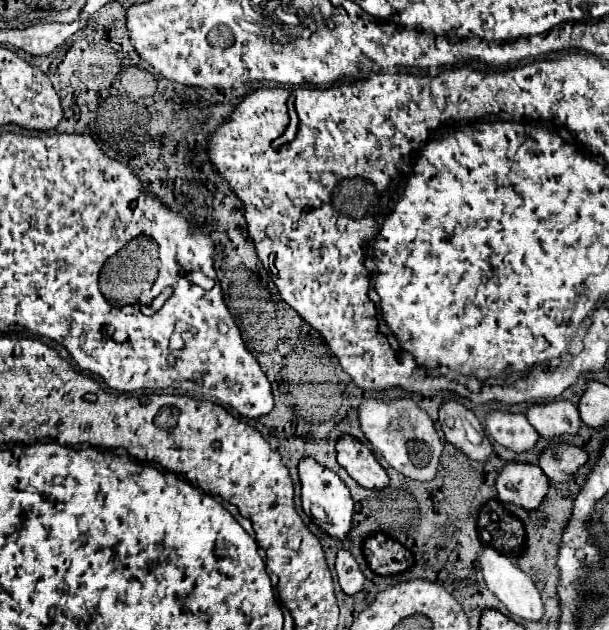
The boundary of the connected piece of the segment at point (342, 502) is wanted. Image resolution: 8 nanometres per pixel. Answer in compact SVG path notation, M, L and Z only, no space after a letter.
M302 458L298 462L298 472L300 472L300 482L302 482L302 508L308 514L312 504L318 504L324 508L328 522L320 524L322 530L326 530L330 536L342 540L346 538L346 534L350 532L352 526L352 510L354 510L354 502L350 496L350 490L346 488L346 484L340 480L340 476L330 470L328 466L316 462L314 458Z

